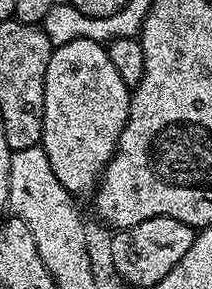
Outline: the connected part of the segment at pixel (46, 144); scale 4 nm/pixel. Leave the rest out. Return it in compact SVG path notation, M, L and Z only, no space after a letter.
M72 39L72 43L57 46L48 59L48 71L44 75L44 131L40 147L48 155L48 163L52 163L56 179L60 179L70 194L90 195L97 189L126 126L131 92L124 79L120 79L116 67L112 67L112 59L108 59L106 45L101 41Z

